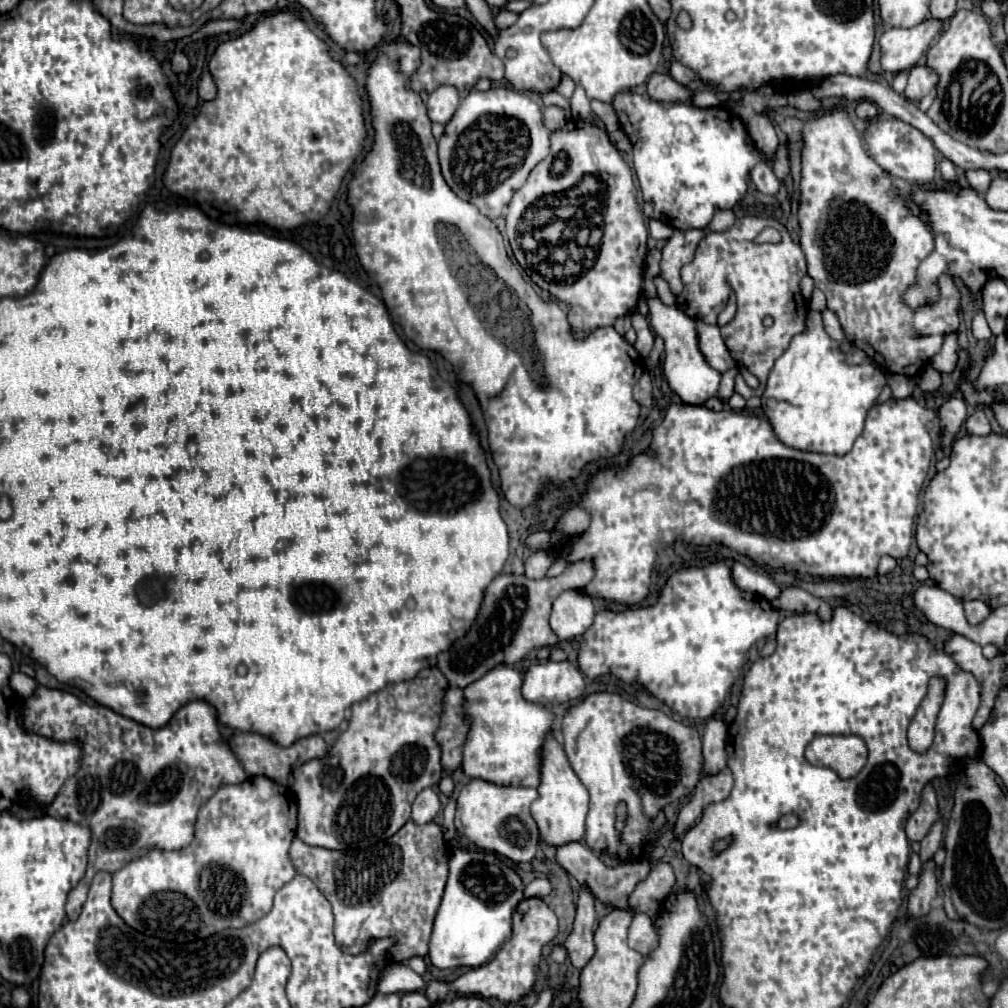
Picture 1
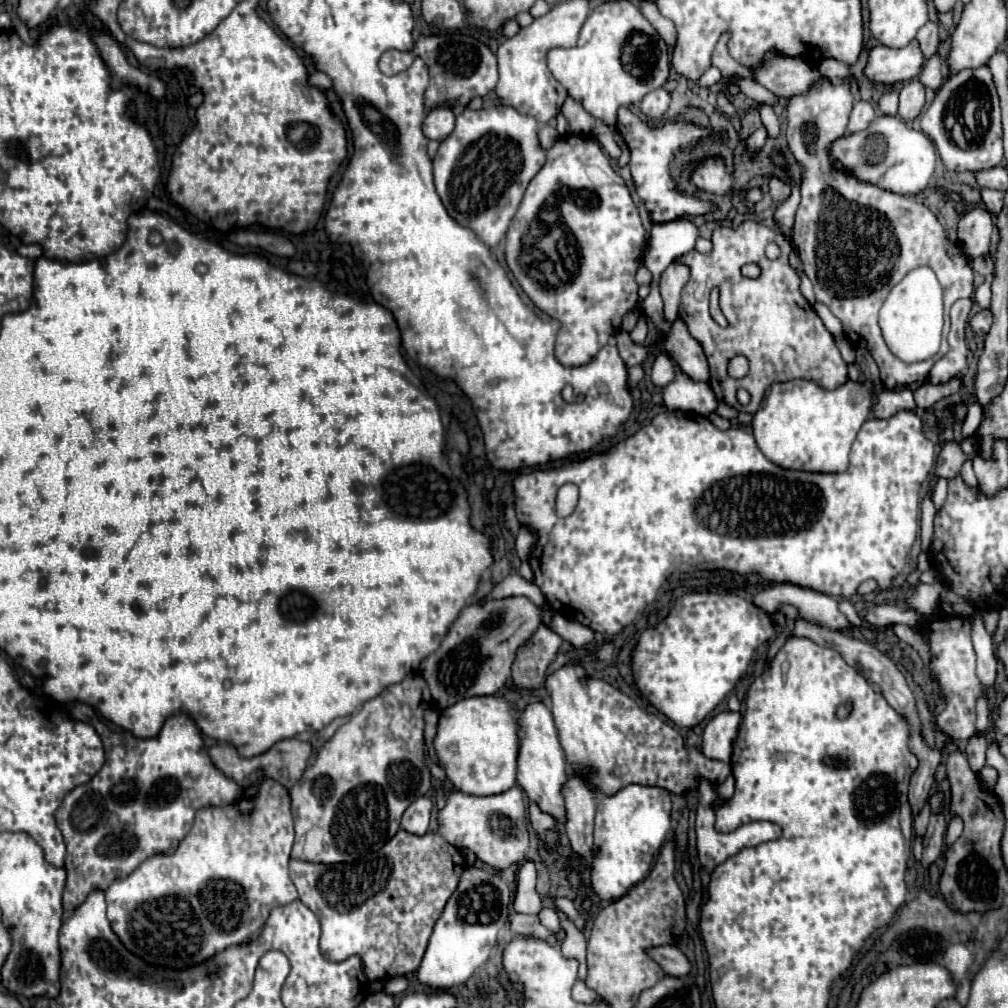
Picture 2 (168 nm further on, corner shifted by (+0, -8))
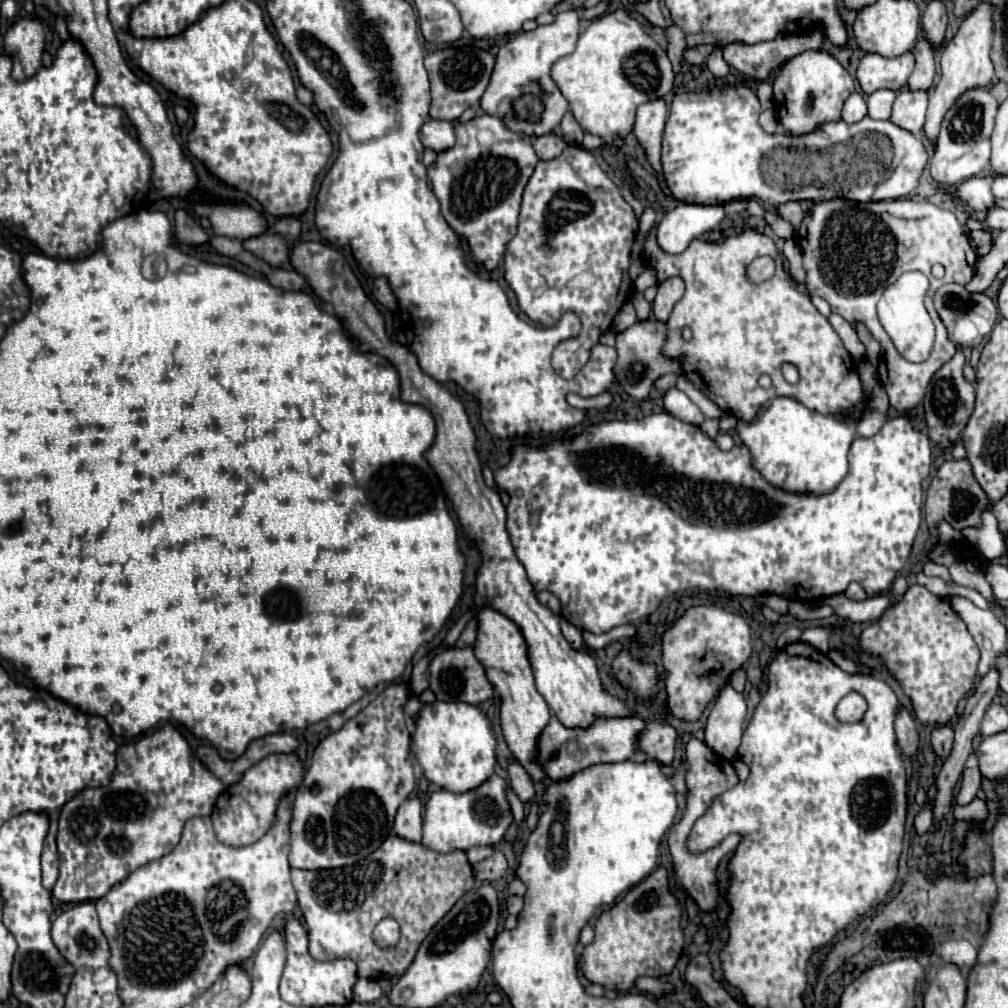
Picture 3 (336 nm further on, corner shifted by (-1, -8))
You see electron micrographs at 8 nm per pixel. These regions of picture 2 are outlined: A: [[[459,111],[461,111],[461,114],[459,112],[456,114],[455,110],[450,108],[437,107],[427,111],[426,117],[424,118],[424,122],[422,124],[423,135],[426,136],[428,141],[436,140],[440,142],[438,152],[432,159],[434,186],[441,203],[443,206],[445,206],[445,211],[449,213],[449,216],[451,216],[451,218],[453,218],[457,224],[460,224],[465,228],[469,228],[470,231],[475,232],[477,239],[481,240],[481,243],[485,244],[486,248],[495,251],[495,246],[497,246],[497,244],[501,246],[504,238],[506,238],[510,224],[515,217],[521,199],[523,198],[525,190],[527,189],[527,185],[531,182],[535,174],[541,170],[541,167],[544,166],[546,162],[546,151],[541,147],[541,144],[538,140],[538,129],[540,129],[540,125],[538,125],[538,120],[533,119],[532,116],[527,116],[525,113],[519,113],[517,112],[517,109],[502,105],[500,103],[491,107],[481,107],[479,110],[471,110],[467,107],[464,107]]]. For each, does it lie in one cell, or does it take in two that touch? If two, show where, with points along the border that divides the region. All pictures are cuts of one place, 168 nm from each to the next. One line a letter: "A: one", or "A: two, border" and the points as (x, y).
A: two, border (456, 114), (452, 132), (440, 143)

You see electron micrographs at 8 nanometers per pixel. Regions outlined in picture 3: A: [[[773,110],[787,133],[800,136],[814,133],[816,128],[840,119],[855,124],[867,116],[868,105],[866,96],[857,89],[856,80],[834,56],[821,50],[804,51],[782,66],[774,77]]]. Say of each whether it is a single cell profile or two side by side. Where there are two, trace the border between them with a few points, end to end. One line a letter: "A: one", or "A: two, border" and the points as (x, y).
A: two, border (856, 88), (843, 104), (841, 119)

